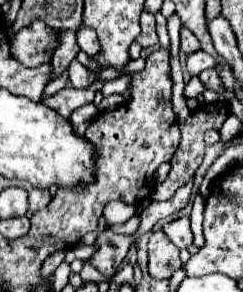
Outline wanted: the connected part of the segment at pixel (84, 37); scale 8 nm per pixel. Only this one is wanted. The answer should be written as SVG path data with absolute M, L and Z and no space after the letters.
M81 25L81 27L77 29L77 43L79 43L81 51L85 51L89 57L93 57L95 53L99 53L97 35L95 35L93 29L87 27L87 25Z

